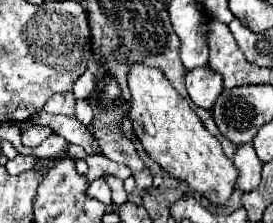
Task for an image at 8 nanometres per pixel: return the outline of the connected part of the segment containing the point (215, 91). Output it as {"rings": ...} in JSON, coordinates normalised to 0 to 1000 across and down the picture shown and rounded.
{"rings":[[[751,300],[685,318],[678,381],[685,381],[685,417],[692,417],[700,453],[751,498],[780,489],[795,435],[817,408],[817,354]]]}

